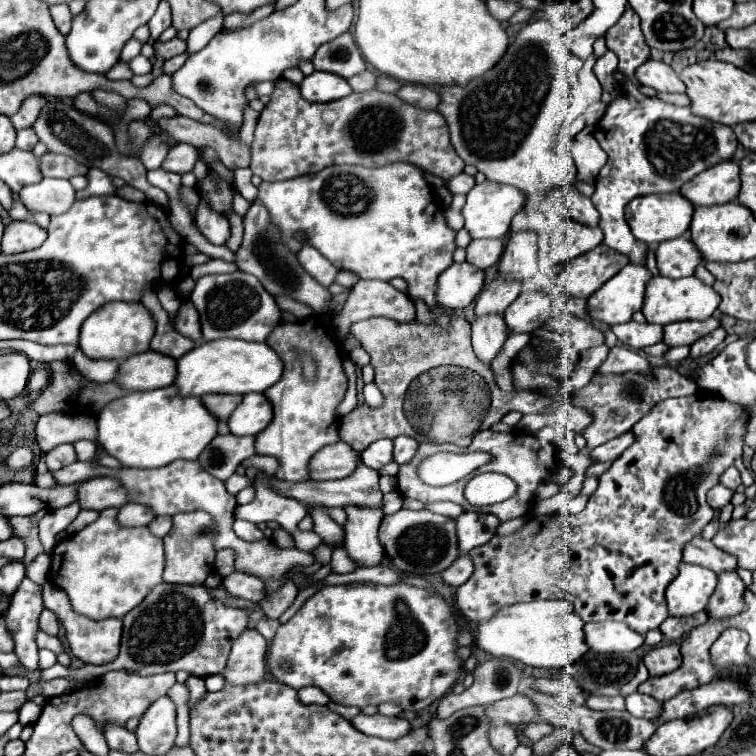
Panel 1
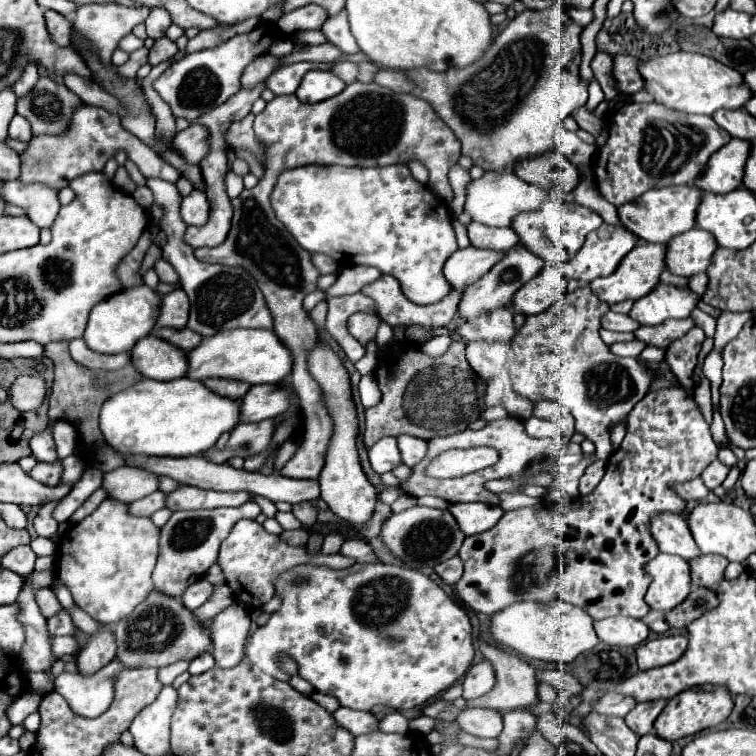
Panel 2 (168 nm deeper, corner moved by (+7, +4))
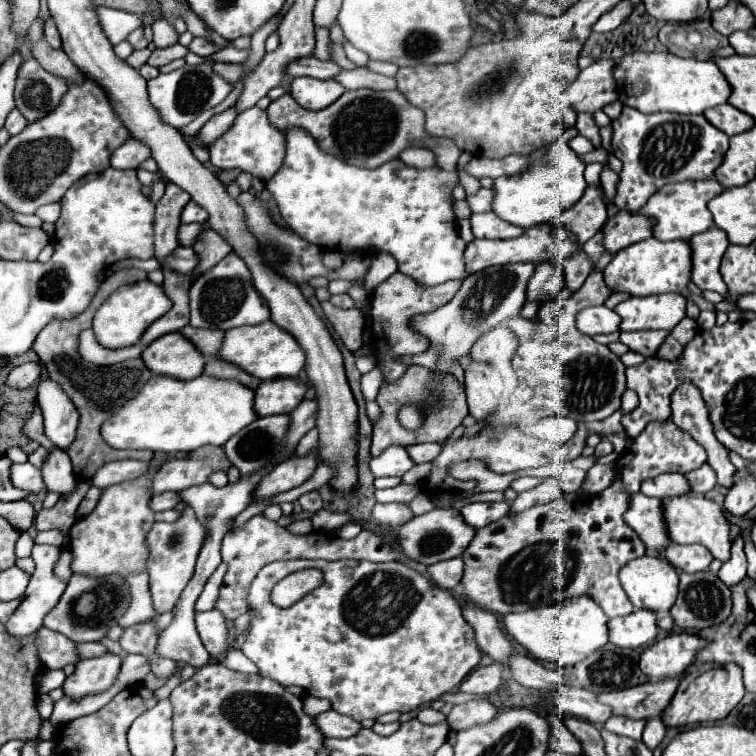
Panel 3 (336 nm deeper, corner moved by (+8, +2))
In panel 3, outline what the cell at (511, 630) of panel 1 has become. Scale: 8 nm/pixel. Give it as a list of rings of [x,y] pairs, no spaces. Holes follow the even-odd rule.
[[[571,598],[551,606],[511,612],[503,616],[503,624],[507,634],[533,658],[549,660],[559,666],[573,666],[607,644],[607,618],[591,598]]]

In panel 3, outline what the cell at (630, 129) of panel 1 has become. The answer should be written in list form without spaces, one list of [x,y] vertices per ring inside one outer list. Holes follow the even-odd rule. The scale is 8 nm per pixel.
[[[623,106],[623,112],[617,120],[611,122],[613,126],[613,152],[623,162],[623,170],[619,172],[617,182],[617,194],[613,198],[615,206],[619,210],[639,210],[645,206],[651,194],[655,194],[661,186],[671,182],[683,182],[683,180],[707,180],[713,176],[713,170],[723,162],[725,150],[729,148],[729,136],[711,126],[701,114],[699,116],[681,116],[671,112],[659,112],[659,114],[643,114],[631,106]]]

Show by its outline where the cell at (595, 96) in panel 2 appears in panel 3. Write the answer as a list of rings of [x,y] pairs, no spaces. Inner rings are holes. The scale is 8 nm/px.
[[[579,112],[577,114],[577,130],[579,130],[579,134],[583,134],[583,136],[587,136],[591,142],[593,142],[593,146],[597,148],[597,146],[601,146],[601,136],[599,136],[599,126],[595,124],[595,120],[593,120],[593,114],[589,114],[589,112]]]

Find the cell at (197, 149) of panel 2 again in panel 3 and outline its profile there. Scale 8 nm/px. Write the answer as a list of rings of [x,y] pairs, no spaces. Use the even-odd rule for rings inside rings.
[[[233,108],[221,112],[221,114],[215,114],[215,116],[197,132],[197,138],[201,138],[201,146],[203,146],[203,148],[209,148],[209,146],[233,124],[235,118],[237,118],[237,114],[233,114]]]

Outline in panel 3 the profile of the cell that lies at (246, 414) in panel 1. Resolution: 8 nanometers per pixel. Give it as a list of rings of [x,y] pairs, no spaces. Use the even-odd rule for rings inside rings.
[[[275,378],[273,382],[261,382],[255,390],[255,412],[257,416],[289,414],[297,408],[307,392],[307,386],[299,378]]]

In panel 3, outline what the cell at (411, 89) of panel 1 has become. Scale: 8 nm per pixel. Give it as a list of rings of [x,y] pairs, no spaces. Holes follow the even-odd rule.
[[[355,68],[355,70],[343,70],[337,78],[347,90],[357,90],[357,88],[371,88],[371,90],[395,90],[397,82],[391,76],[381,76],[375,74],[367,68]]]

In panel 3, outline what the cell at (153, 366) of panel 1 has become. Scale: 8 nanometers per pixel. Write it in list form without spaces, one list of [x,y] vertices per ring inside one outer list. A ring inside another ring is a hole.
[[[177,332],[165,334],[145,346],[141,358],[153,374],[177,380],[197,378],[203,374],[205,366],[205,356],[197,354],[197,348],[191,342],[185,342]]]

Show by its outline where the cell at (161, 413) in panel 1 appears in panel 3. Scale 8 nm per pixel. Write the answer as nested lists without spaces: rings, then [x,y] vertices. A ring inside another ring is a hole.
[[[153,376],[131,400],[127,400],[119,410],[113,412],[109,420],[101,426],[103,440],[113,448],[135,448],[135,450],[151,450],[151,452],[193,452],[201,446],[223,446],[231,436],[235,436],[241,428],[251,424],[257,414],[253,410],[255,392],[241,386],[239,382],[223,382],[209,376],[197,376],[193,380],[175,380]]]

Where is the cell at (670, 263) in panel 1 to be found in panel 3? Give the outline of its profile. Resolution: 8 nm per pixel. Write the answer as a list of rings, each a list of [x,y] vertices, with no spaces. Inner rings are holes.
[[[713,226],[689,238],[689,246],[691,246],[691,282],[697,284],[701,290],[715,290],[721,296],[725,296],[727,286],[719,274],[719,262],[729,246],[725,232]]]

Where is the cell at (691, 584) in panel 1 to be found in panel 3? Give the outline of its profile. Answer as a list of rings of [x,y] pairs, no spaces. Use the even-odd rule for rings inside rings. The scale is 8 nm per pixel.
[[[645,554],[621,570],[621,584],[637,610],[669,612],[679,594],[679,574],[665,560]]]

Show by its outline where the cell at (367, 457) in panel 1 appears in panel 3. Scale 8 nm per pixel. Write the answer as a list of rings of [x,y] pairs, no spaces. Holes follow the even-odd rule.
[[[389,446],[389,450],[383,450],[377,458],[371,458],[369,466],[375,476],[403,476],[415,464],[405,448]]]

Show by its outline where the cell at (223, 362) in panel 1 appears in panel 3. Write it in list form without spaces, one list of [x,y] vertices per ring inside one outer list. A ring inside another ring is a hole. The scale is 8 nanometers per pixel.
[[[263,322],[261,326],[241,326],[225,332],[223,344],[219,352],[215,354],[219,360],[225,360],[229,364],[235,364],[243,368],[247,374],[259,378],[259,380],[273,380],[273,378],[295,378],[303,364],[305,364],[305,354],[297,340],[281,330],[277,324]]]

